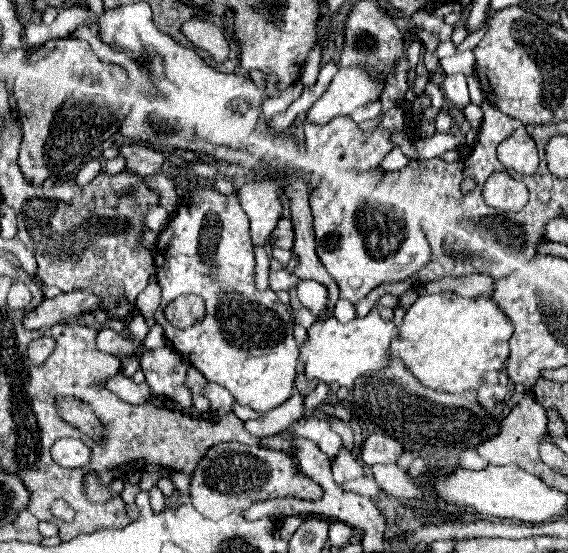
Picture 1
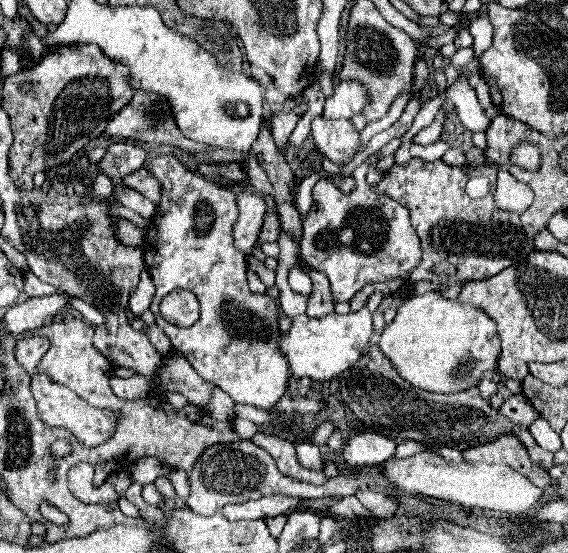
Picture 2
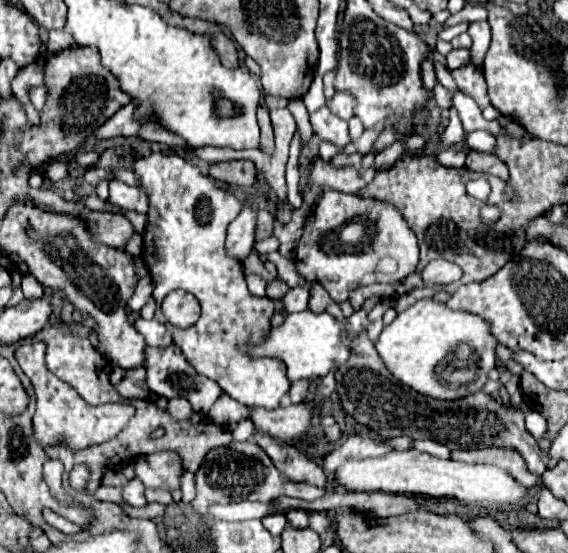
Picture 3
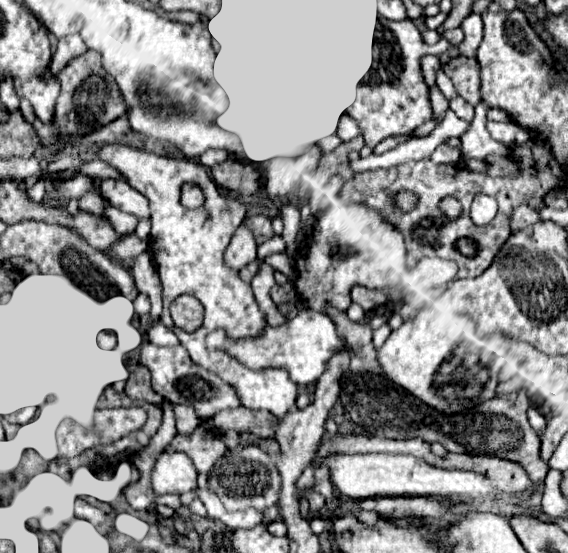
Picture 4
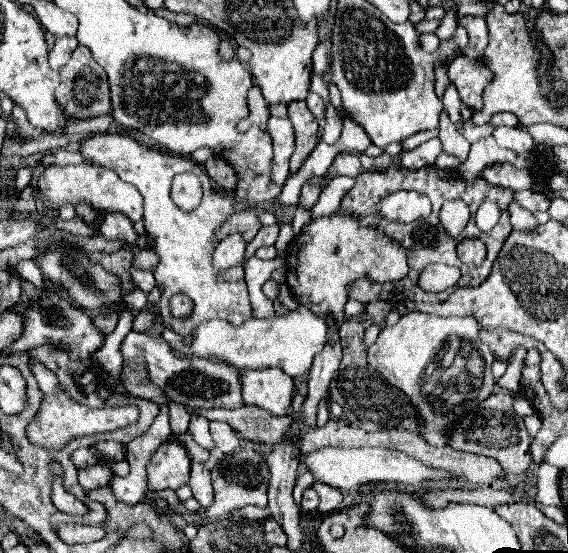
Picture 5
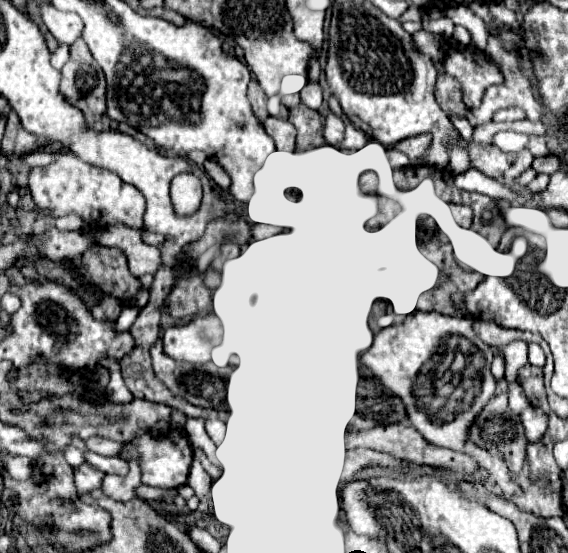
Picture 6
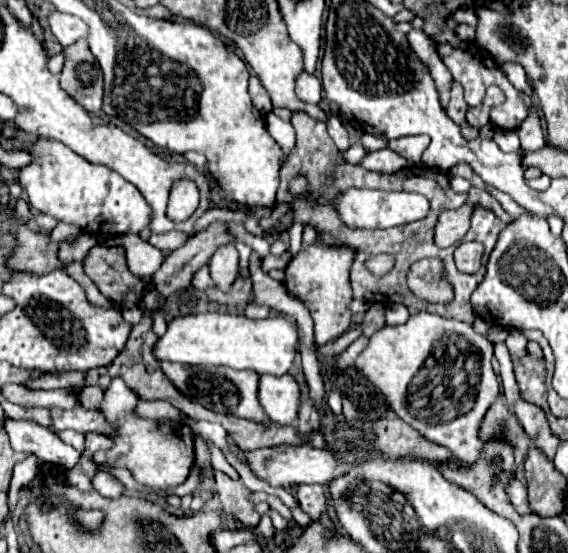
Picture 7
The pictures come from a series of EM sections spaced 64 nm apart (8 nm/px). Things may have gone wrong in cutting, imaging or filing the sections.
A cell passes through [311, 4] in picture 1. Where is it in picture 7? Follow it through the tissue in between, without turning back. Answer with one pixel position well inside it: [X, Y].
[237, 0]

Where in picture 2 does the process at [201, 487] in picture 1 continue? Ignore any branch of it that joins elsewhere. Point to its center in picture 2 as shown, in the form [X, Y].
[226, 474]

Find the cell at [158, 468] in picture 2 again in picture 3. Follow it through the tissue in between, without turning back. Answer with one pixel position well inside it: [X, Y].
[161, 470]

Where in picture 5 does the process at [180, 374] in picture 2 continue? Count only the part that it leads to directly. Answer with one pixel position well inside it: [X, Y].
[199, 383]

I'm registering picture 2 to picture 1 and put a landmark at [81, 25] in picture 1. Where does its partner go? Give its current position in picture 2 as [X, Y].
[89, 28]

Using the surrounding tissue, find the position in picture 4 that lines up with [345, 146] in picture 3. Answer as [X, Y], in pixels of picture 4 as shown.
[339, 142]

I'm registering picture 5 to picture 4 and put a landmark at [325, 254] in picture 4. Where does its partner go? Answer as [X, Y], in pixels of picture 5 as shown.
[319, 250]

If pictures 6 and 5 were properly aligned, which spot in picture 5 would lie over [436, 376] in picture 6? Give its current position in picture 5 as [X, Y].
[436, 376]

